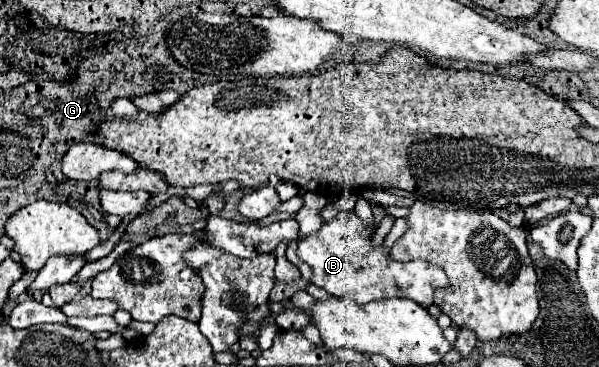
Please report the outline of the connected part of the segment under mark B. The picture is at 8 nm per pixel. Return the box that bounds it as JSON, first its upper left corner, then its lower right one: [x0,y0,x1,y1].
[297,211,449,307]

